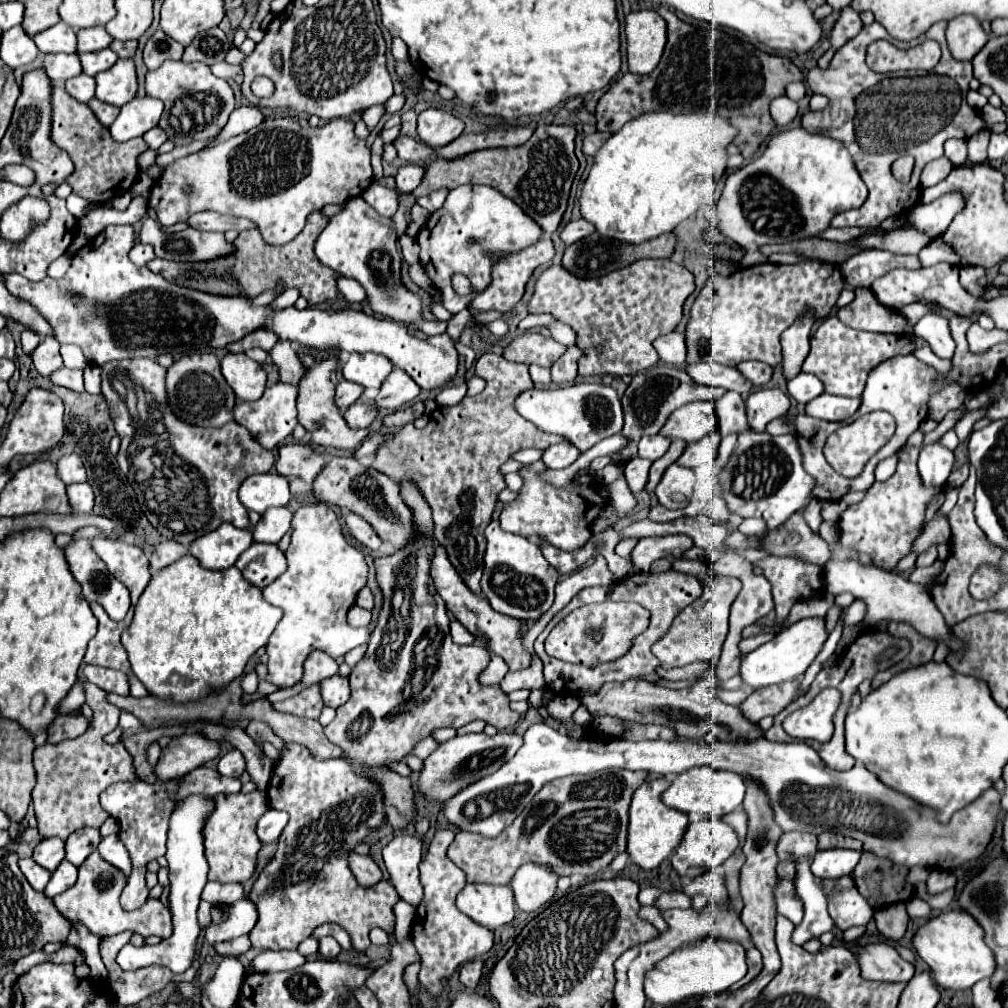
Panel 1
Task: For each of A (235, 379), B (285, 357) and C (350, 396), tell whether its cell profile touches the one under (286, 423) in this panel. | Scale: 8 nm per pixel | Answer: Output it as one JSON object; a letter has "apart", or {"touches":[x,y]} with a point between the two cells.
{"A":{"touches":[252,400]},"B":{"touches":[288,383]},"C":"apart"}

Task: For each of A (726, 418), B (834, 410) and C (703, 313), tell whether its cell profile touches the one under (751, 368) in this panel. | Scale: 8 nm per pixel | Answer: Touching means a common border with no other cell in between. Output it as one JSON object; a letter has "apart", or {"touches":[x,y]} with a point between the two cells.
{"A":"apart","B":"apart","C":{"touches":[756,360]}}

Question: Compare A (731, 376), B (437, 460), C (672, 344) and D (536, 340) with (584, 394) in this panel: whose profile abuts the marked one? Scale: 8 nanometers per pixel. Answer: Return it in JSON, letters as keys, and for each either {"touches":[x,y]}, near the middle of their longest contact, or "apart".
{"A":"apart","B":{"touches":[531,421]},"C":"apart","D":"apart"}

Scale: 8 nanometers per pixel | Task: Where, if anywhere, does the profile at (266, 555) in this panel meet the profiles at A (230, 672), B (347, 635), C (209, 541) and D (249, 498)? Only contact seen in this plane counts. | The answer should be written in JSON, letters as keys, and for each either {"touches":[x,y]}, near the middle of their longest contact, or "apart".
{"A":{"touches":[246,579]},"B":{"touches":[280,574]},"C":{"touches":[243,551]},"D":"apart"}

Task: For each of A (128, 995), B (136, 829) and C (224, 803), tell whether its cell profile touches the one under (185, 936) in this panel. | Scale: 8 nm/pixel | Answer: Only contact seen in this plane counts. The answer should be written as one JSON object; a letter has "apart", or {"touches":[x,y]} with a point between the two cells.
{"A":{"touches":[152,964]},"B":{"touches":[167,831]},"C":{"touches":[203,838]}}

